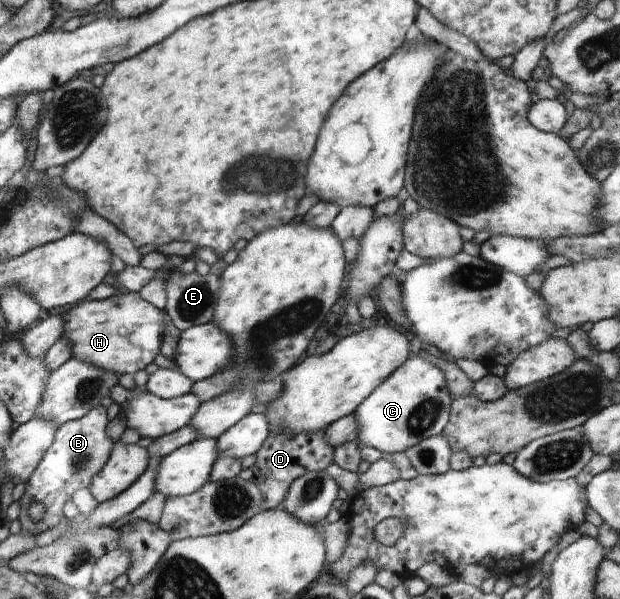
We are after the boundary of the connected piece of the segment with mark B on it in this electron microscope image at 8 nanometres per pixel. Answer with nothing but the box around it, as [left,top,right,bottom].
[18,406,113,535]

